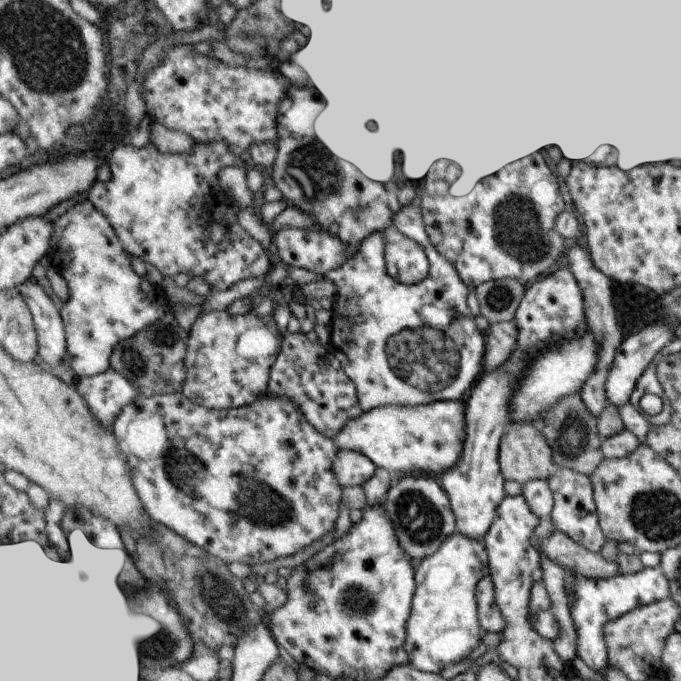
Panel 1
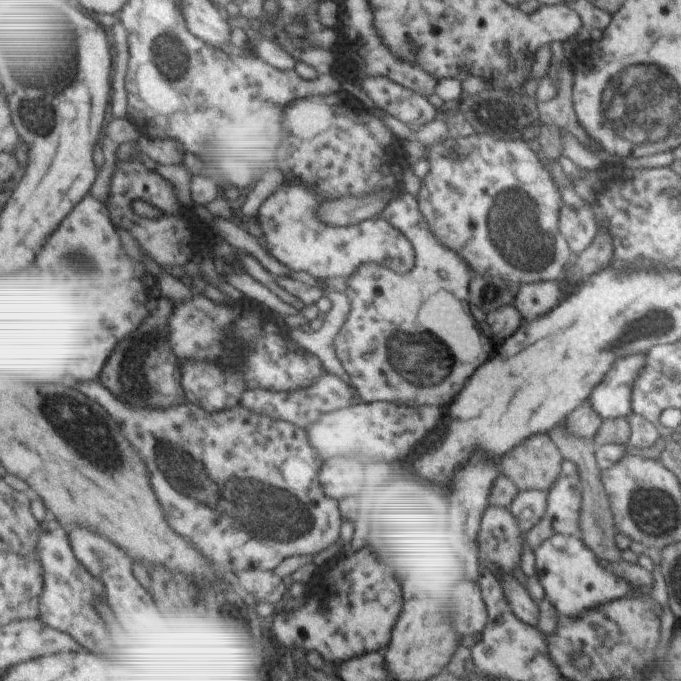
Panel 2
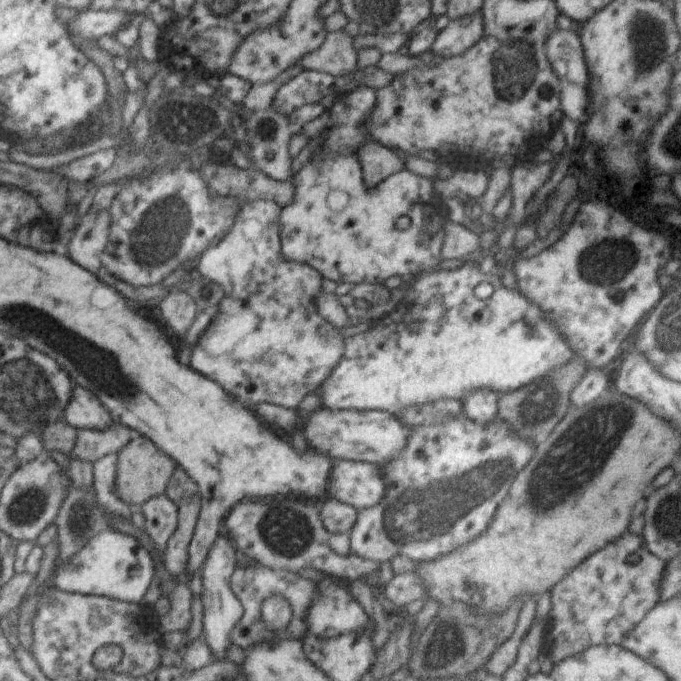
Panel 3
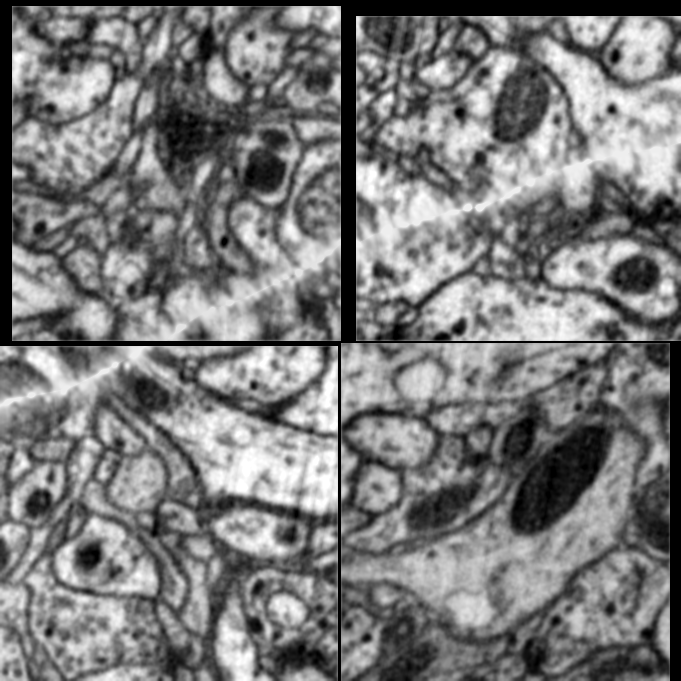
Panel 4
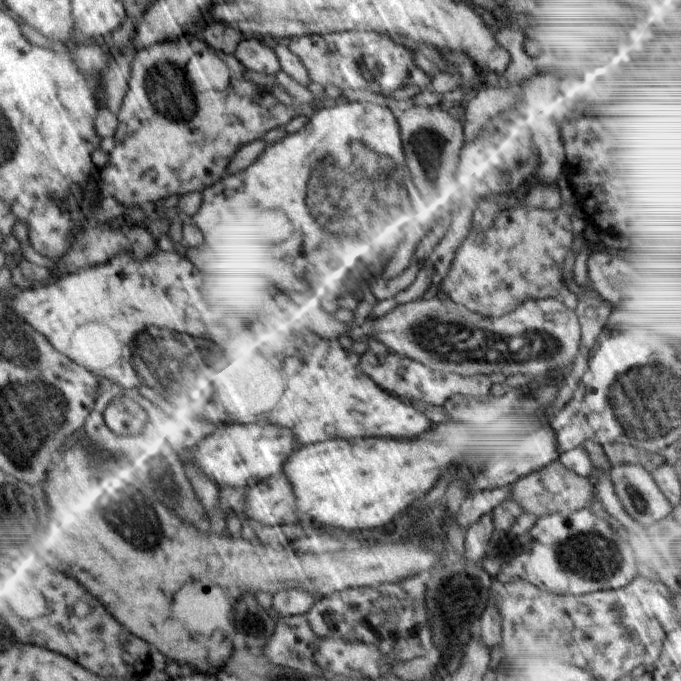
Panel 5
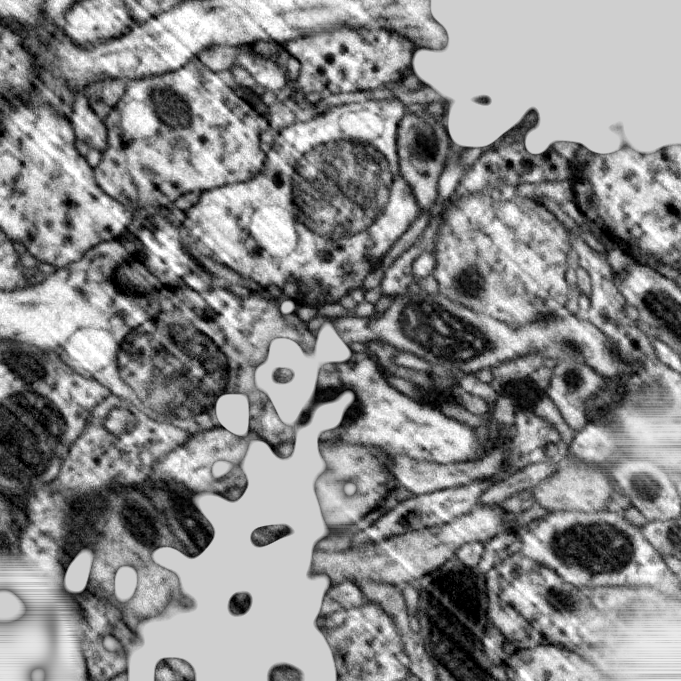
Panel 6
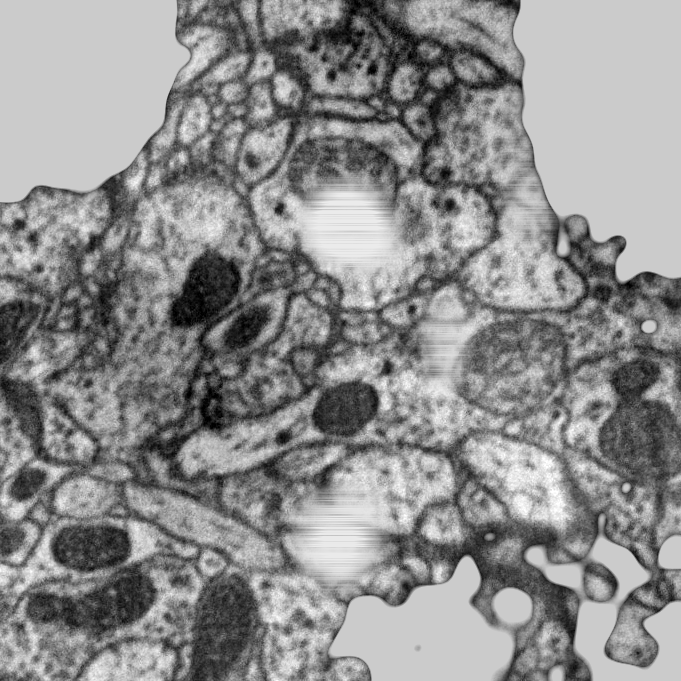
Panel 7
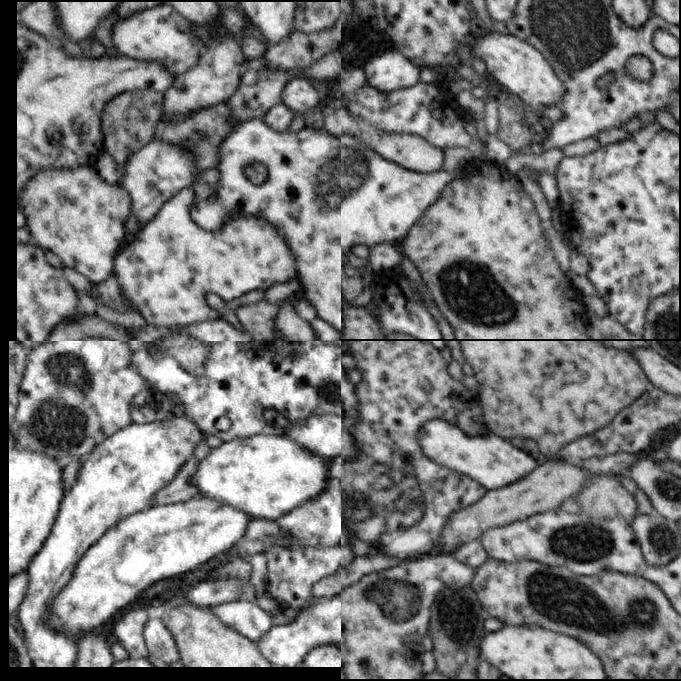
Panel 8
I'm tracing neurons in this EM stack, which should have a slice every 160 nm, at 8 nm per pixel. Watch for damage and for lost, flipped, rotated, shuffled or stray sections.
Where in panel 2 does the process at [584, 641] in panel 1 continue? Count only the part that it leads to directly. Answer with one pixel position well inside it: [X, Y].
[572, 580]

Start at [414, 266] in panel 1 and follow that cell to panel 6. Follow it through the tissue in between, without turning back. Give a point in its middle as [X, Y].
[349, 152]

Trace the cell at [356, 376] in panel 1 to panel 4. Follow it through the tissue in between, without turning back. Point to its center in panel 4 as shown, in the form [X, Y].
[286, 359]

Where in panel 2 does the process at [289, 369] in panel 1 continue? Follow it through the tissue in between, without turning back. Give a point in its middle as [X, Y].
[300, 408]

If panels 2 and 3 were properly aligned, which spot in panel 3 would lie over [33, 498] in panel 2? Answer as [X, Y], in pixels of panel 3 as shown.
[647, 498]

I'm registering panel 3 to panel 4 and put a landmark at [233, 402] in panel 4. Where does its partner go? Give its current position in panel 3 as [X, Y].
[229, 401]

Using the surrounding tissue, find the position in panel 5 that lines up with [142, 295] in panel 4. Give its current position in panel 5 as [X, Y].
[538, 291]

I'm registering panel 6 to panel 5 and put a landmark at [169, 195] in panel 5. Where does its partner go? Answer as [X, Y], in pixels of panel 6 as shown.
[164, 199]

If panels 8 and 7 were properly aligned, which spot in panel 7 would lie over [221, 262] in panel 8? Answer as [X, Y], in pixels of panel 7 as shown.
[476, 261]

